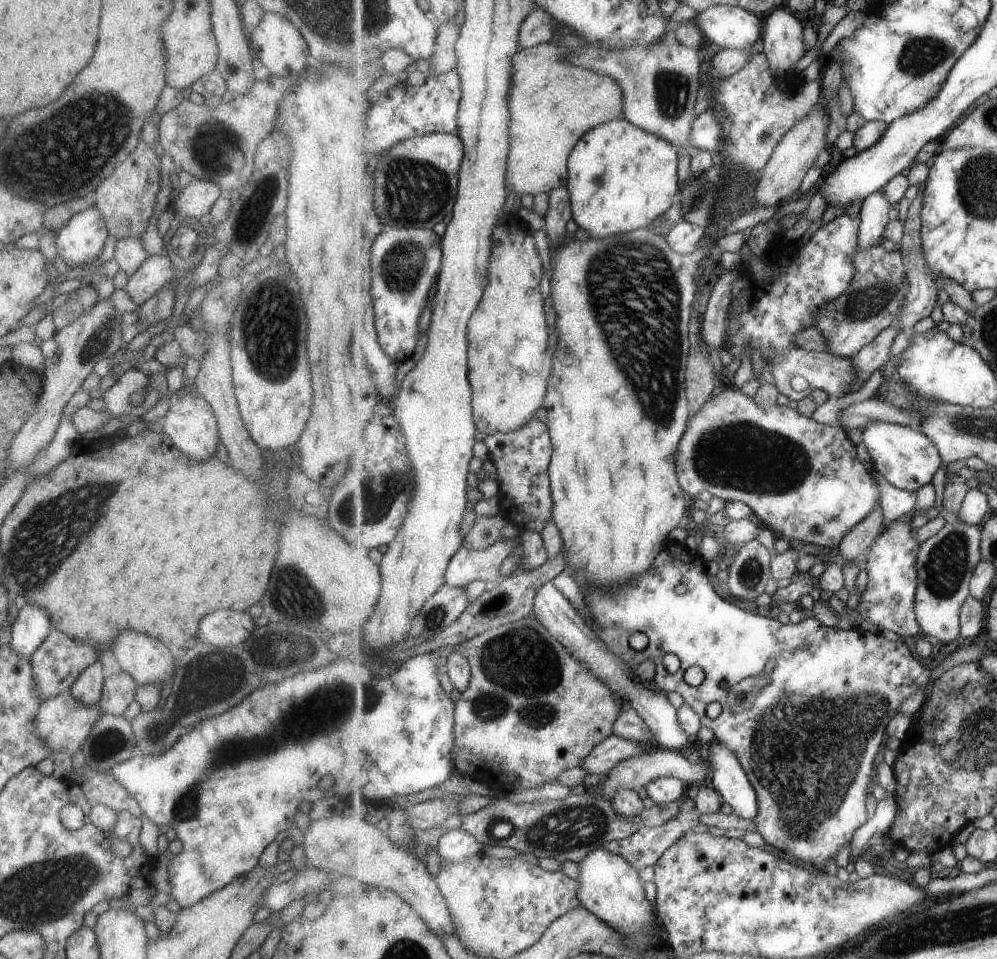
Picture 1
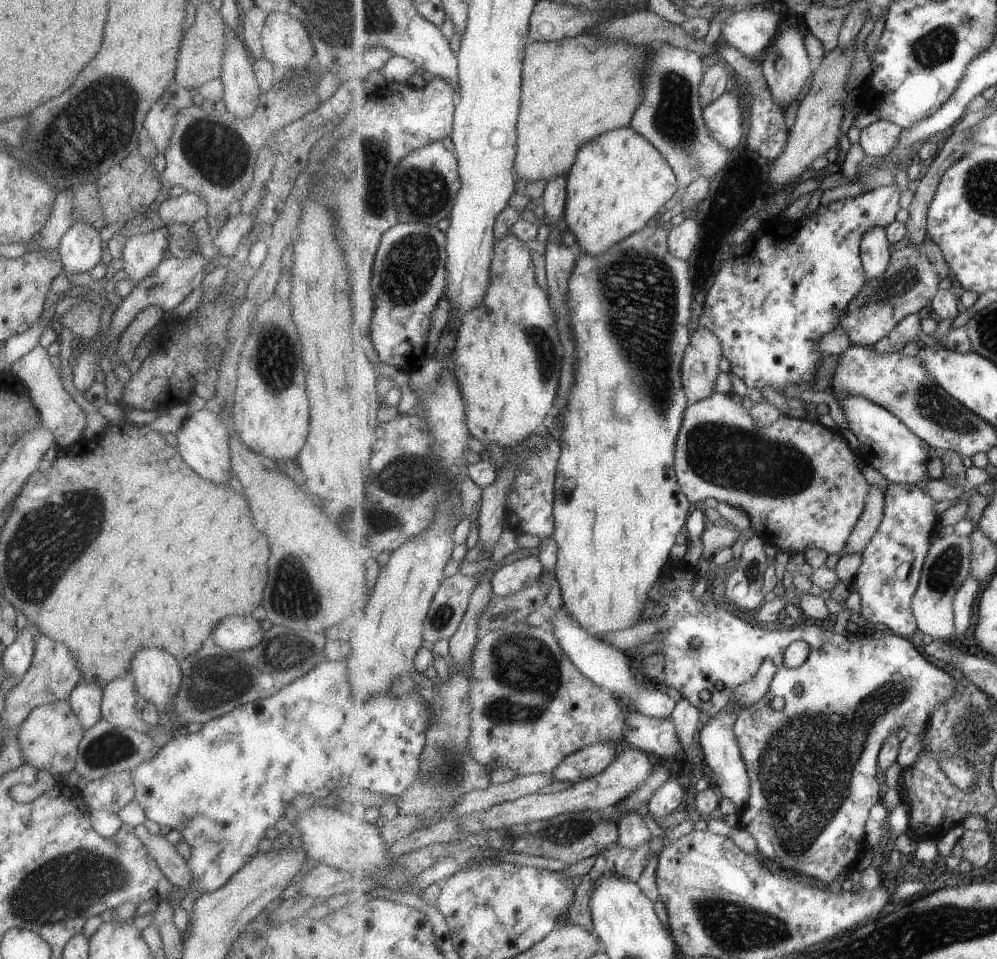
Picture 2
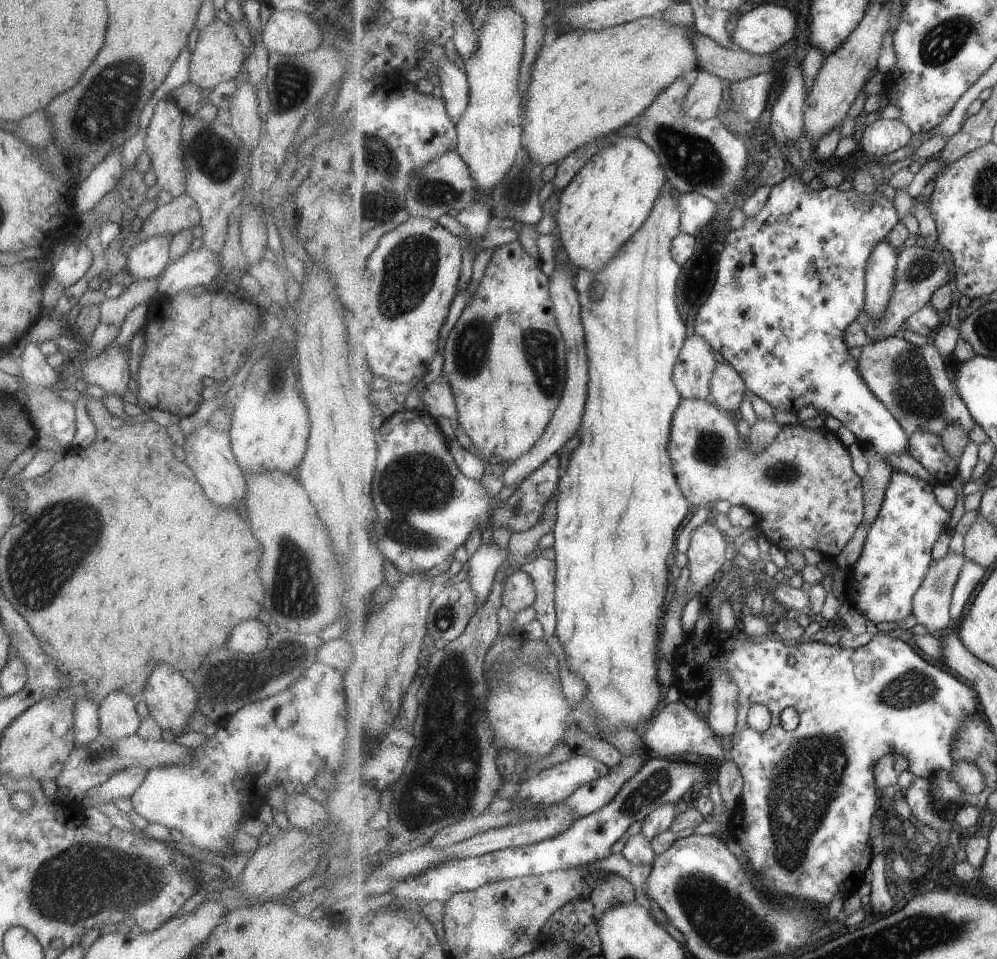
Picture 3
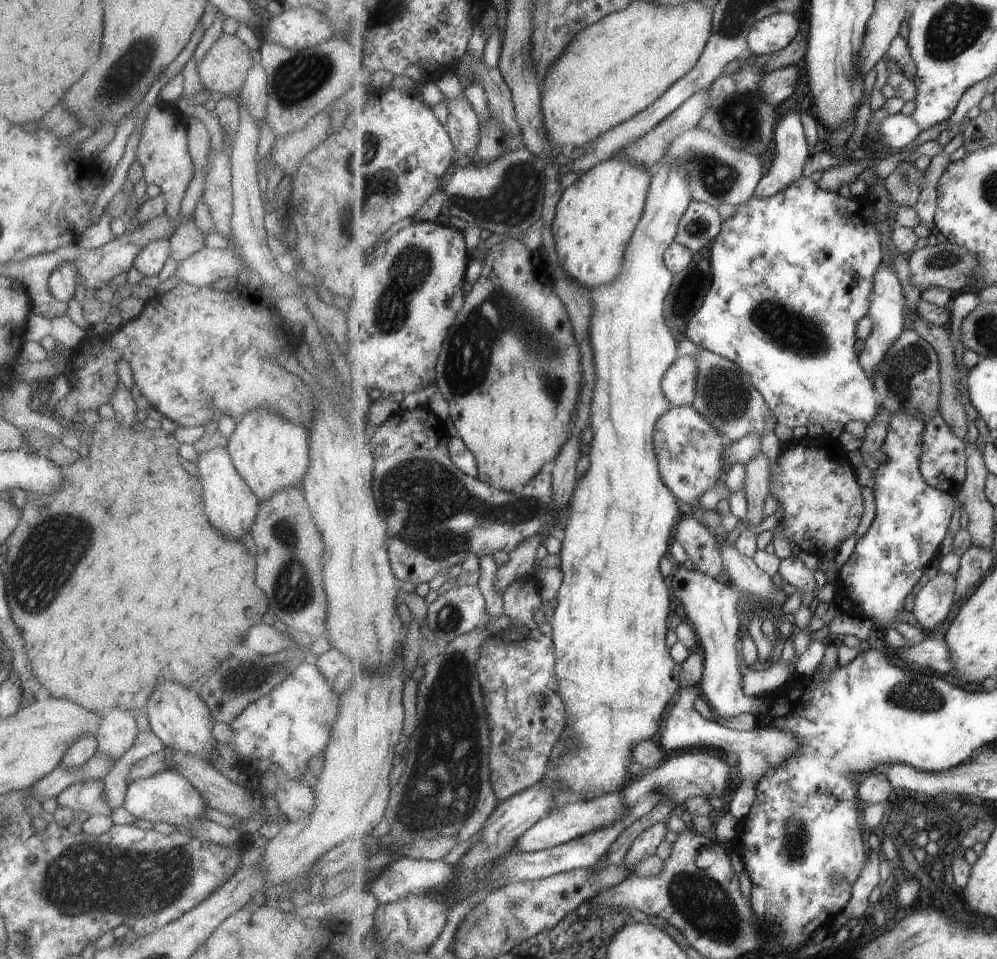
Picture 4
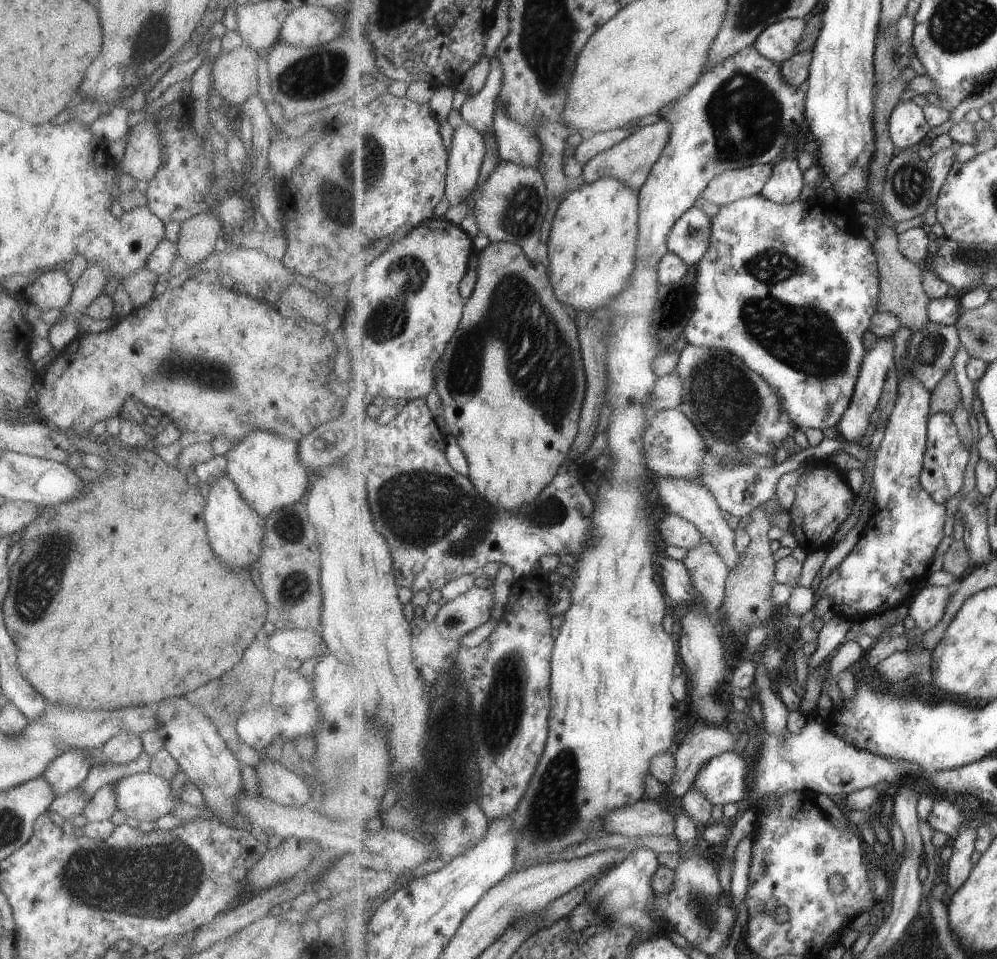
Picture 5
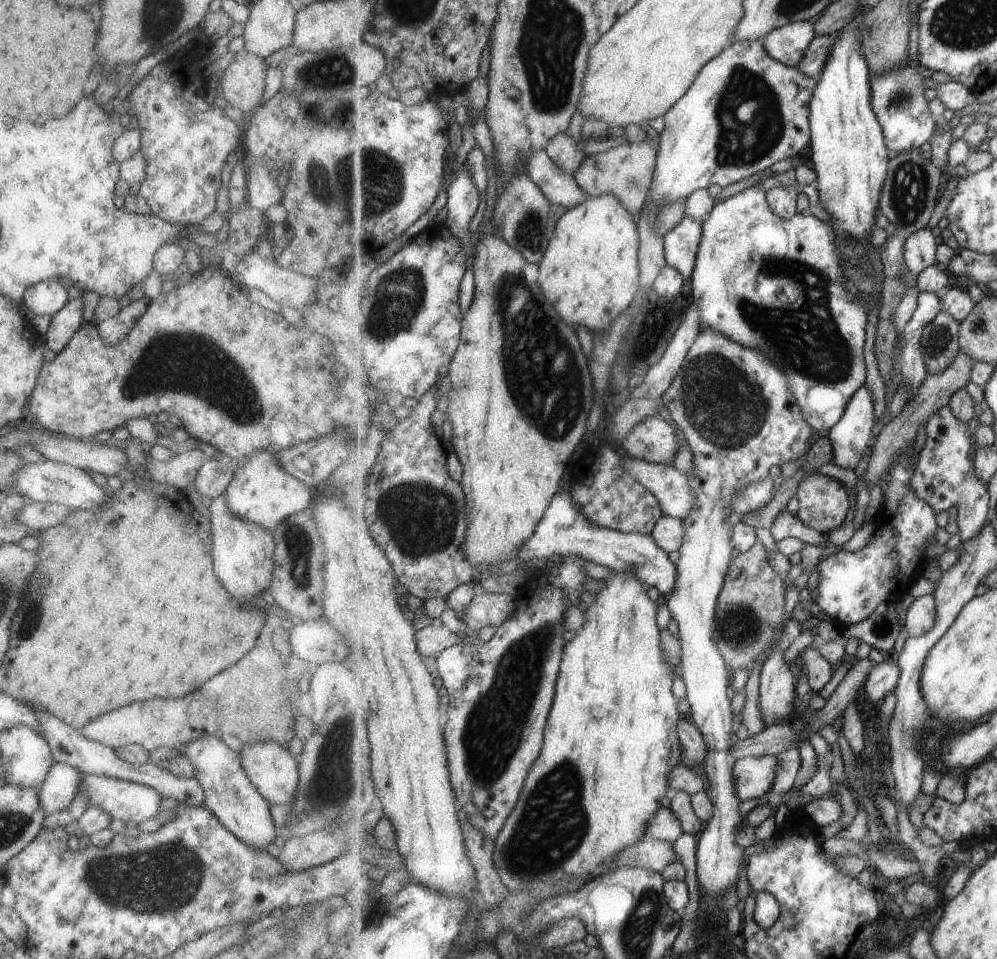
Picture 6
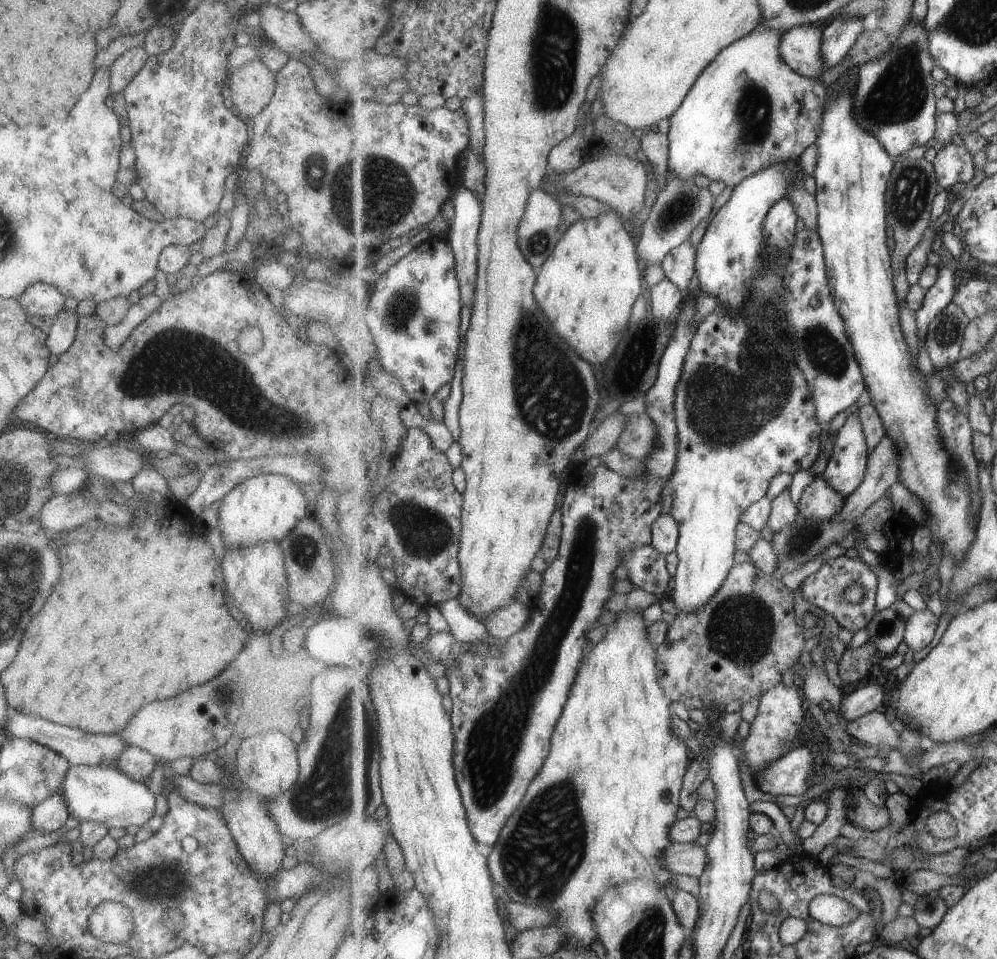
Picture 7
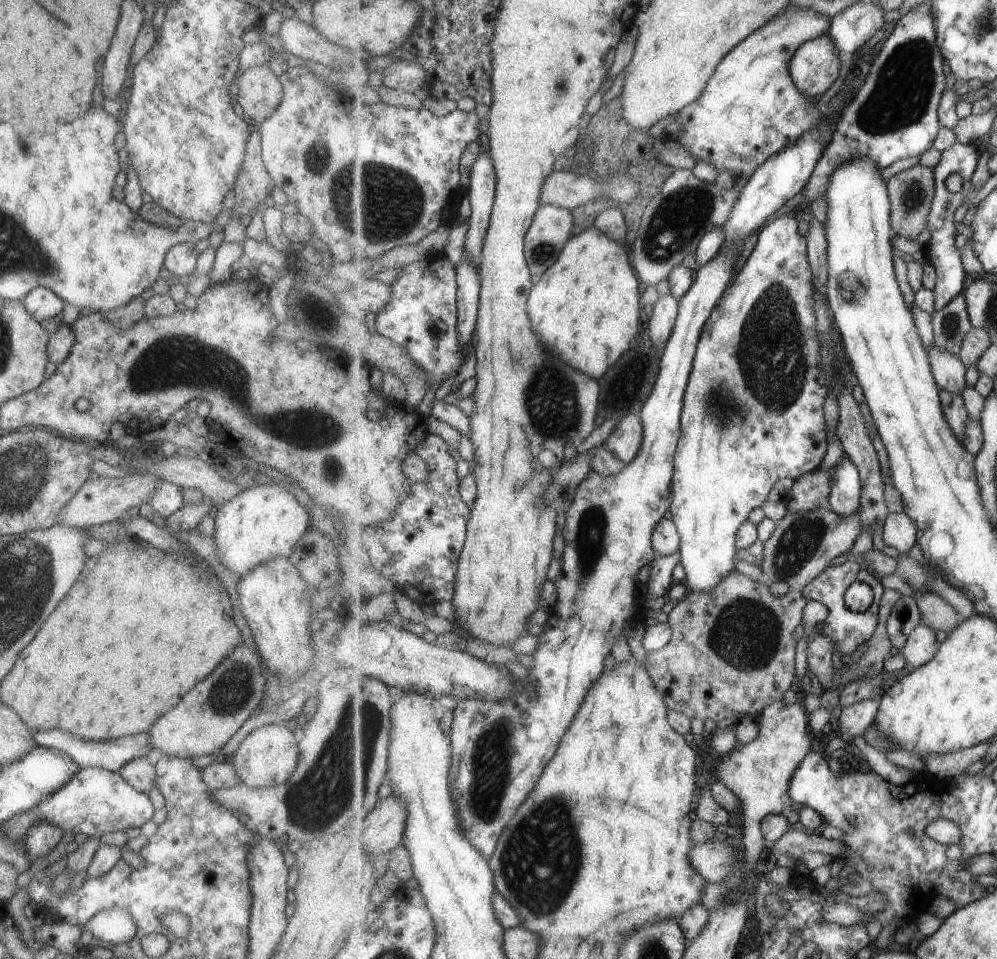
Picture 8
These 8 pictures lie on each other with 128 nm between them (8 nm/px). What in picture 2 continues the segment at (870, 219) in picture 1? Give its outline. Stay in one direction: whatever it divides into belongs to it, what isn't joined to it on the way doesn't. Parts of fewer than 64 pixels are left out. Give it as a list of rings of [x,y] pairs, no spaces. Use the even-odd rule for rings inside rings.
[[[874,227],[865,233],[861,243],[862,258],[869,280],[883,276],[886,268],[890,265],[891,243],[886,228]]]

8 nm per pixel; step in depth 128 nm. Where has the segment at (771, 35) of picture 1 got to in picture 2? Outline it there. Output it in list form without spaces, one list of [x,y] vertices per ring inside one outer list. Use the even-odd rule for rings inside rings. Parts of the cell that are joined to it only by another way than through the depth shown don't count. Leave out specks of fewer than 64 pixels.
[[[786,27],[781,29],[773,44],[769,45],[765,50],[761,63],[773,96],[784,109],[789,106],[789,102],[799,98],[799,94],[803,92],[803,88],[809,82],[809,76],[812,76],[814,72],[813,68],[811,68],[811,60],[809,54],[807,54],[803,36],[799,34],[797,29],[787,29]]]

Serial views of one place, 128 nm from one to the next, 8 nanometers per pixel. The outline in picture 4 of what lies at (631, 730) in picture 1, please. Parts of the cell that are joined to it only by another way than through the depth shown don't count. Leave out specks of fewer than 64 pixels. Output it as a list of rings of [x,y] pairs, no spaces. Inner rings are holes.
[[[699,684],[679,690],[678,696],[671,705],[667,716],[660,728],[661,746],[665,752],[679,750],[679,748],[695,748],[695,746],[712,746],[713,751],[722,753],[737,753],[740,763],[736,766],[740,774],[739,785],[734,789],[734,796],[728,810],[731,815],[742,821],[751,812],[756,801],[757,785],[759,781],[773,769],[783,767],[786,762],[797,754],[800,742],[793,733],[781,730],[773,725],[757,726],[752,731],[734,731],[719,726],[717,721],[709,722],[701,716],[701,712],[695,708],[695,698],[701,695]]]

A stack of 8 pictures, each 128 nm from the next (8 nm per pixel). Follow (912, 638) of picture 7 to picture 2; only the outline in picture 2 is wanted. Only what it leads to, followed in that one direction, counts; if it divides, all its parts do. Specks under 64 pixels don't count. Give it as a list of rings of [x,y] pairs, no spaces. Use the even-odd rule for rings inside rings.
[[[951,534],[945,538],[935,538],[932,548],[928,554],[928,560],[925,561],[920,585],[916,596],[912,600],[912,609],[918,620],[918,628],[925,634],[933,636],[934,640],[941,638],[948,639],[956,632],[954,600],[961,588],[961,585],[972,574],[972,544],[970,536],[961,537],[957,534]]]

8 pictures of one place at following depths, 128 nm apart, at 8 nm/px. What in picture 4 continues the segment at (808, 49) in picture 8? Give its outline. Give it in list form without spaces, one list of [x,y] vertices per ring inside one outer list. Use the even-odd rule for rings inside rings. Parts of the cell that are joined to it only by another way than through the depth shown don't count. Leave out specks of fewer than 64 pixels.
[[[784,10],[757,21],[748,36],[748,48],[756,55],[775,54],[789,46],[799,34],[799,19]]]

